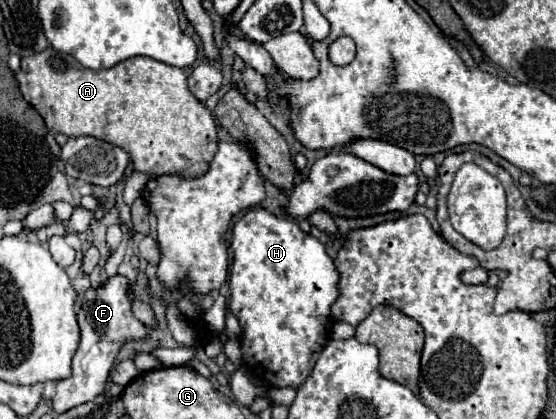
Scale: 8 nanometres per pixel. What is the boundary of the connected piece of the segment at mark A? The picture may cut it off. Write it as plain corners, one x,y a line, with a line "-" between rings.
46,48
44,52
22,58
22,68
16,74
20,92
36,112
44,118
46,128
52,132
62,132
66,136
94,136
114,146
124,148
134,164
134,170
162,176
178,174
184,180
202,176
218,148
216,122
204,102
196,100
186,82
186,72
182,68
158,62
154,58
136,56
128,58
108,70
90,70
84,68
76,58

